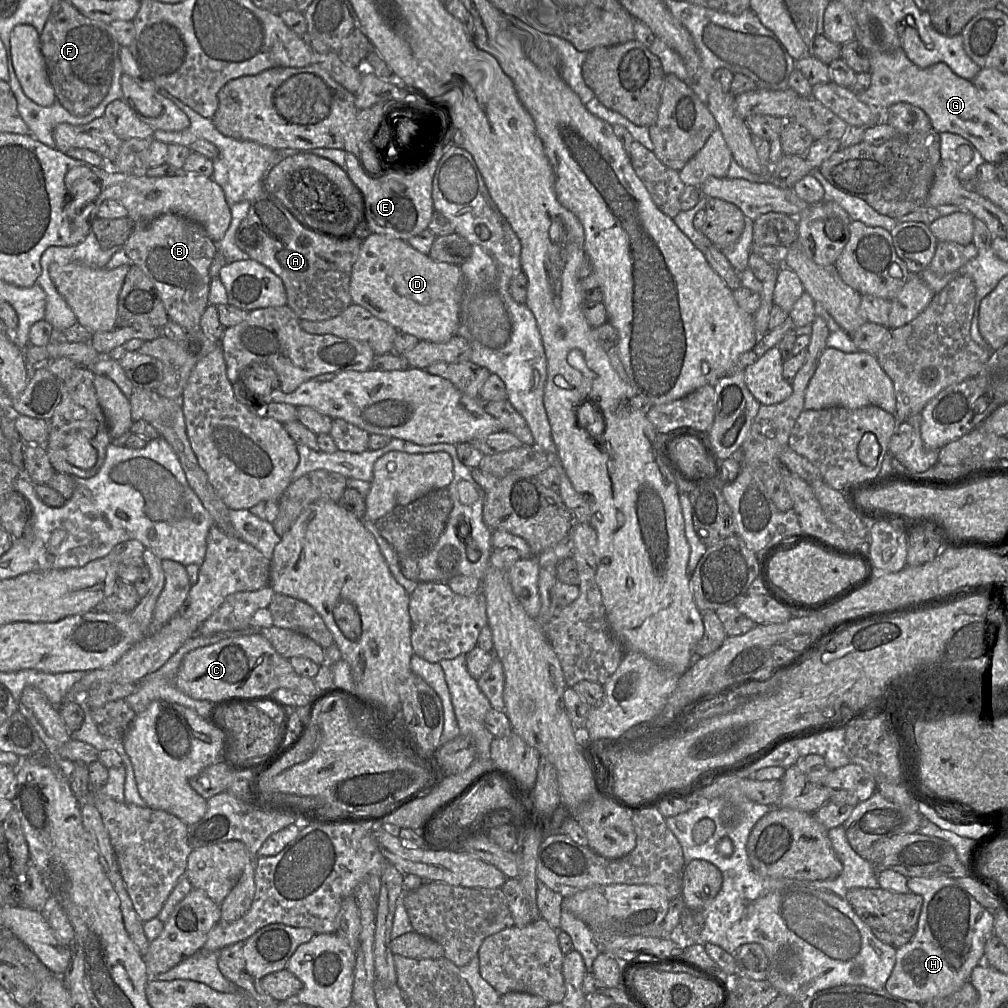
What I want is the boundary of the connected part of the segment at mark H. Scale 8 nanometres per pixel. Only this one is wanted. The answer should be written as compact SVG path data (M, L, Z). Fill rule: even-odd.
M947 876L912 877L907 880L907 886L911 892L922 896L922 909L912 939L896 949L896 962L885 990L895 997L923 1005L933 998L954 993L969 981L973 969L984 962L985 943L994 934L994 917L958 883L958 879Z

